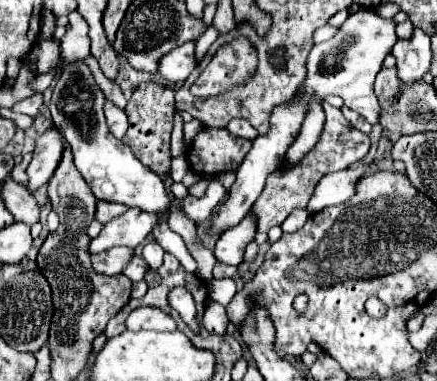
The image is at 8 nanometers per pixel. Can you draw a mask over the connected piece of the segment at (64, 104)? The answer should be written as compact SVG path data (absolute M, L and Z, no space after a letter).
M71 60L63 66L59 80L53 88L53 96L49 102L53 124L63 130L65 140L69 142L75 158L75 166L91 186L97 200L121 202L127 206L137 206L145 212L161 214L169 210L169 196L163 188L163 182L157 174L153 174L147 166L143 166L121 140L117 140L105 124L103 116L105 94L97 86L89 66L83 60Z

